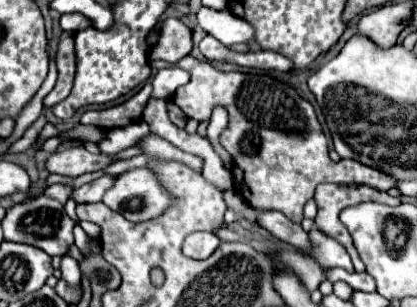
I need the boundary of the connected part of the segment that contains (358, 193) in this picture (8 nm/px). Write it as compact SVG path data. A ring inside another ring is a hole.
M321 183L315 189L315 203L317 203L317 217L315 217L315 229L321 229L325 235L337 239L347 253L351 255L351 261L355 271L364 272L365 265L361 261L351 235L347 233L347 229L341 225L339 221L339 211L357 203L365 203L365 201L377 201L379 203L391 203L391 205L399 205L401 201L397 197L391 197L387 191L377 191L373 187L367 185L333 185L333 183Z

